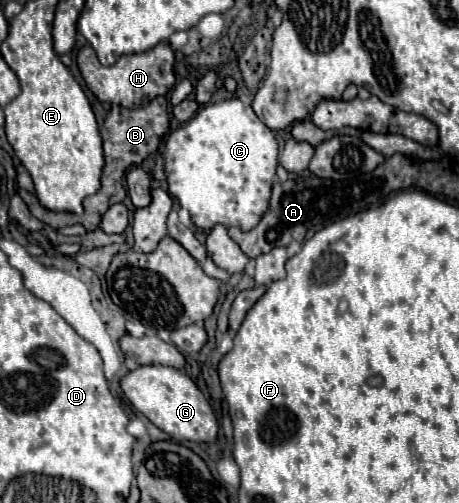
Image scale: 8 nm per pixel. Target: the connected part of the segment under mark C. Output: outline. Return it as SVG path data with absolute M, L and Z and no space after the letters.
M229 98L209 106L201 106L199 112L179 130L171 132L165 142L165 172L169 192L189 210L191 220L197 228L211 228L215 224L241 226L243 230L253 228L261 214L267 210L267 200L277 168L279 146L275 134L257 118L253 108L239 98Z

